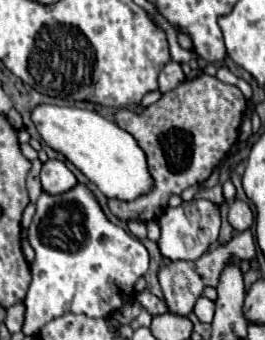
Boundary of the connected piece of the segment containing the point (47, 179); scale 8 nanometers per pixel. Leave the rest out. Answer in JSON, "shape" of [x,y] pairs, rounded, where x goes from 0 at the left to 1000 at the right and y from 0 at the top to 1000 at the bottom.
{"shape":[[[177,471],[155,500],[155,541],[162,559],[185,571],[230,571],[291,541],[283,512],[253,494],[245,476],[230,471]]]}

